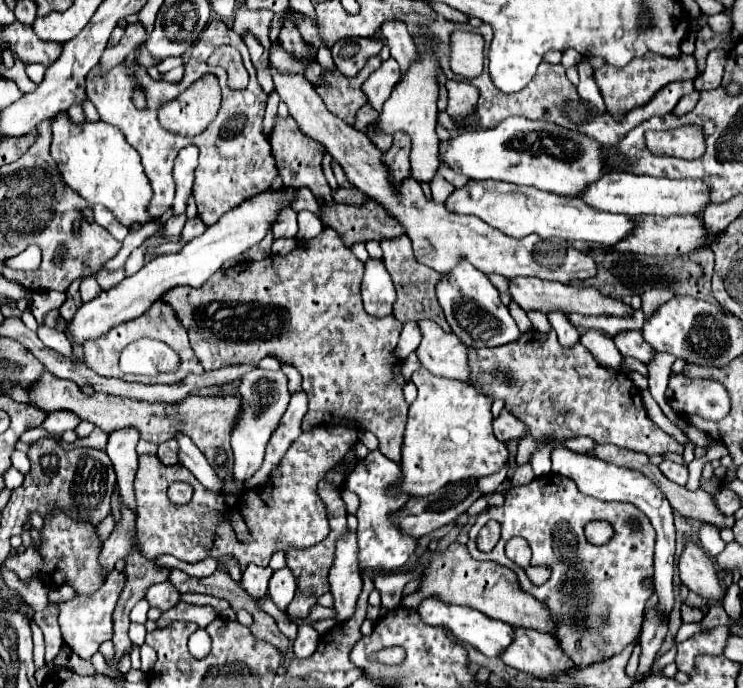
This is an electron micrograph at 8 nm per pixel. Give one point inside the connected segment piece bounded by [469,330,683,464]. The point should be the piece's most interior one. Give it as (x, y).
(555, 391)

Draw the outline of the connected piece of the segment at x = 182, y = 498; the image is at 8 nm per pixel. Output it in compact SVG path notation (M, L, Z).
M175 482L173 486L169 486L169 498L173 498L173 502L177 502L177 504L189 502L191 494L193 494L193 490L185 482Z

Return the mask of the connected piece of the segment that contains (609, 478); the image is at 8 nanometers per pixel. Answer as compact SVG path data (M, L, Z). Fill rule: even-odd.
M557 446L551 454L553 460L553 472L571 478L579 490L587 496L605 500L605 502L631 502L635 504L639 510L643 510L643 514L651 520L653 528L657 530L657 544L655 544L655 592L659 596L657 602L657 612L667 618L669 612L673 610L675 604L675 594L673 594L673 576L675 576L675 526L673 526L673 514L671 514L671 506L667 502L667 498L663 496L663 492L639 470L631 470L631 468L621 468L621 466L613 466L609 462L601 462L597 458L589 458L587 454L577 454L571 452L563 446Z

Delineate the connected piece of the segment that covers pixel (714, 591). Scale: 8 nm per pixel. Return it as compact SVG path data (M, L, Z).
M687 544L681 560L679 560L679 574L681 582L695 594L707 600L723 602L727 588L721 586L719 574L715 572L715 566L711 558L695 544Z

